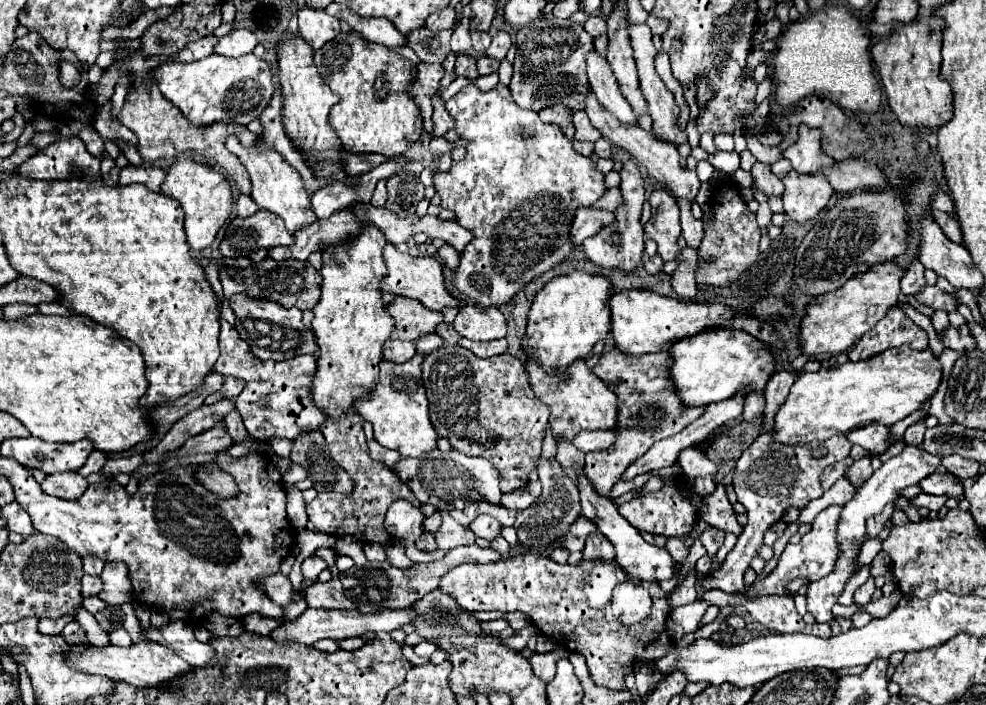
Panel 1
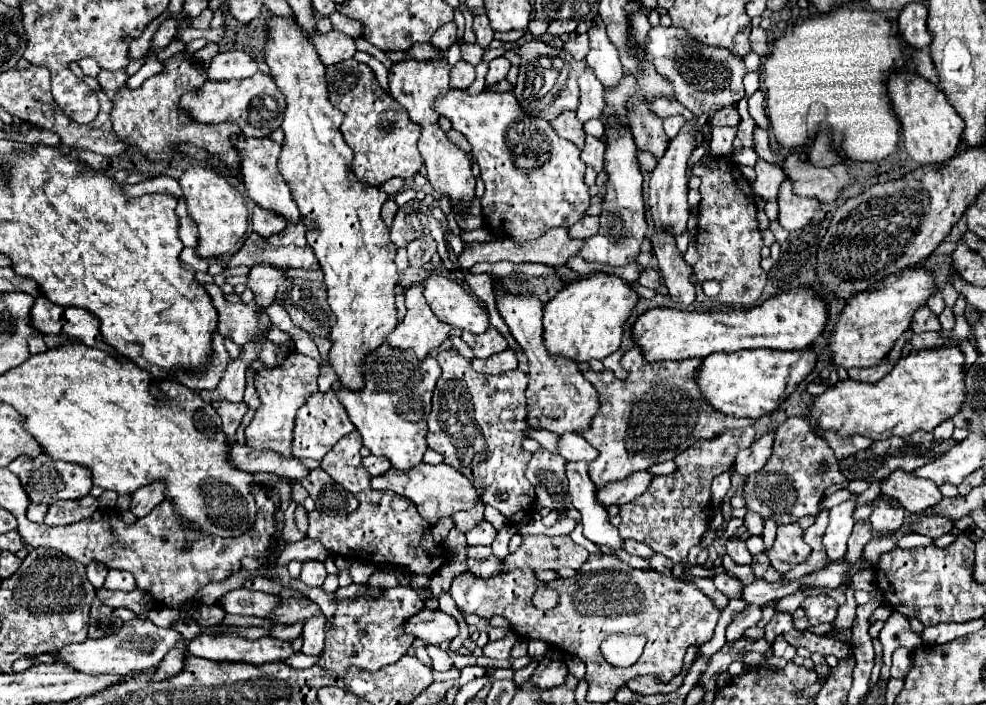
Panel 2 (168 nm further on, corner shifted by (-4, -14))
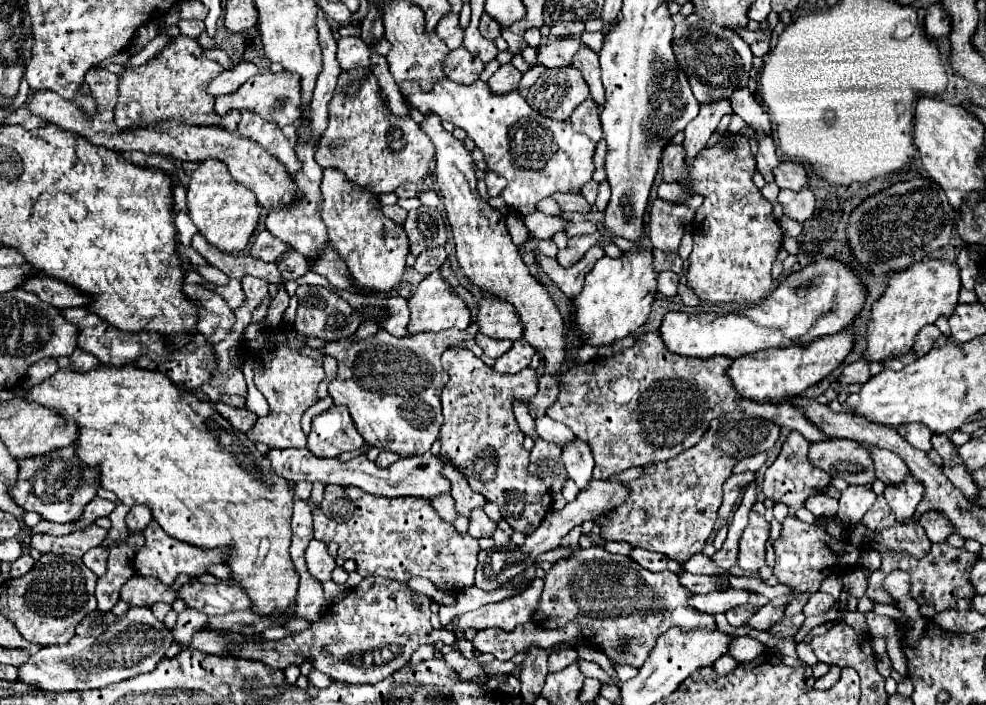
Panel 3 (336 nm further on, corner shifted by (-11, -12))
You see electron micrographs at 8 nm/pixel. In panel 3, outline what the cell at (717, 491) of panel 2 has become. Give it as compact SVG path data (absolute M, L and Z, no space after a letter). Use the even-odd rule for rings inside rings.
M756 453L752 457L746 457L734 465L734 473L744 473L744 471L758 471L766 461L766 453Z

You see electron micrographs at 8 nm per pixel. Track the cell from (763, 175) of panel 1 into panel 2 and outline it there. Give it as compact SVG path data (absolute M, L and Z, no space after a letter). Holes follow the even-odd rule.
M757 159L755 173L757 173L757 179L753 183L753 193L765 199L777 199L779 185L785 181L785 173L781 165L773 165L763 159Z

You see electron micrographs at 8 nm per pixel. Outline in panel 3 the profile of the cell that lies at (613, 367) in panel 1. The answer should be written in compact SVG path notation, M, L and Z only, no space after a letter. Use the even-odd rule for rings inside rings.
M656 331L644 333L636 339L634 347L614 357L592 359L564 371L560 375L560 395L548 409L548 417L568 425L576 437L590 445L596 461L594 479L608 479L636 465L668 461L694 447L704 435L702 403L710 411L716 405L726 409L728 403L736 401L746 415L772 421L778 427L796 429L812 443L830 439L790 401L750 403L738 397L724 375L728 363L732 363L732 359L720 355L694 359L668 353Z

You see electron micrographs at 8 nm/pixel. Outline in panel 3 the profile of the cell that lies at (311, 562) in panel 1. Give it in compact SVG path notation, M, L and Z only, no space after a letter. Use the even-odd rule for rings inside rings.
M312 539L306 549L306 565L308 565L308 571L314 579L318 579L320 583L326 583L332 579L330 575L336 567L336 561L334 561L334 557L328 555L328 549L322 541Z

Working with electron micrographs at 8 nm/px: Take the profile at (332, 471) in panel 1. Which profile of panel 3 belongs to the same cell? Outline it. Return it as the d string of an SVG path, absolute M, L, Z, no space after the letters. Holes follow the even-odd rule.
M326 485L326 491L324 491L324 501L320 505L322 513L328 517L328 519L334 519L334 521L348 521L354 513L354 503L352 499L346 495L344 487L338 487L338 485Z

